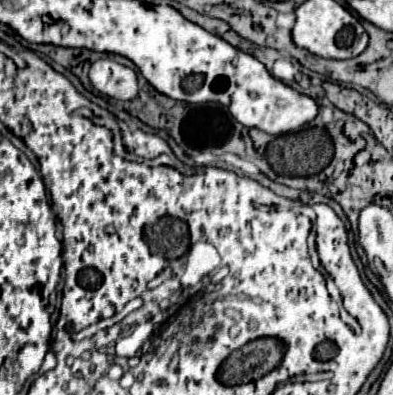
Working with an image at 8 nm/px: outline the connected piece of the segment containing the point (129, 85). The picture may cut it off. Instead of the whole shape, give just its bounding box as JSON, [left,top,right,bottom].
[90,58,138,100]

